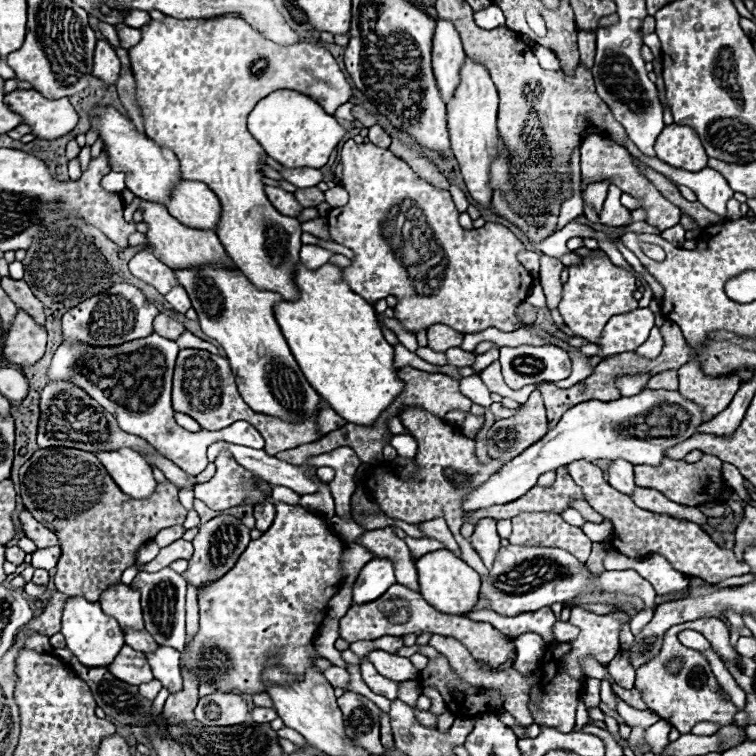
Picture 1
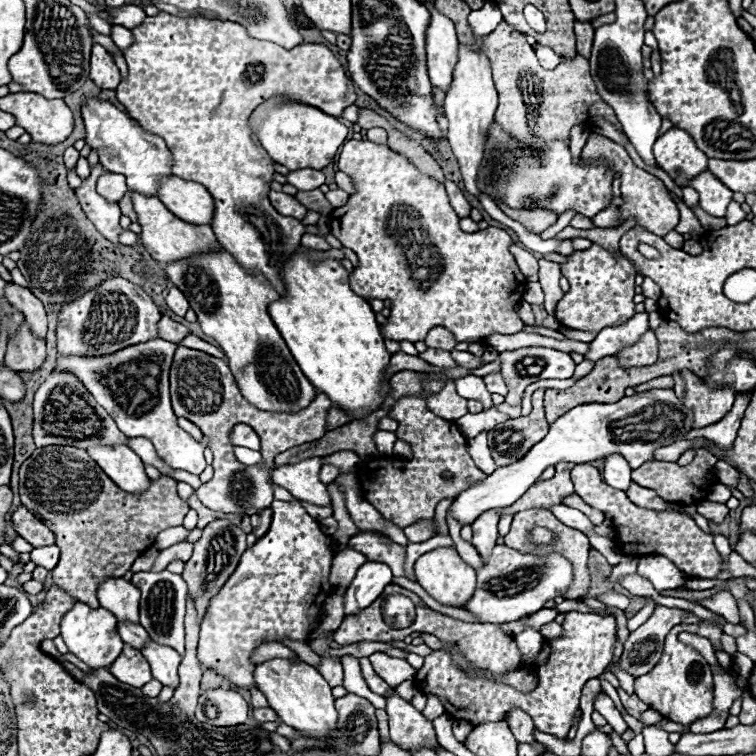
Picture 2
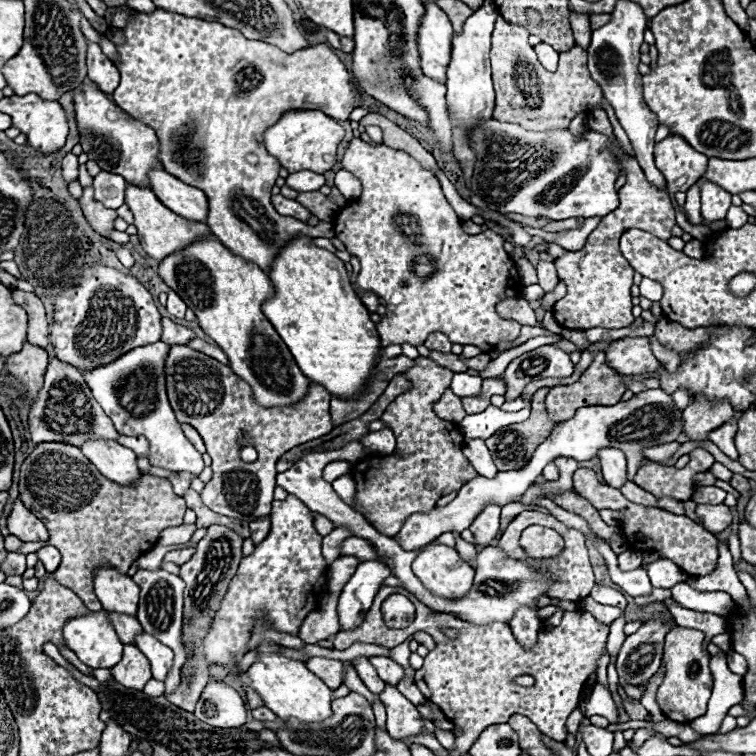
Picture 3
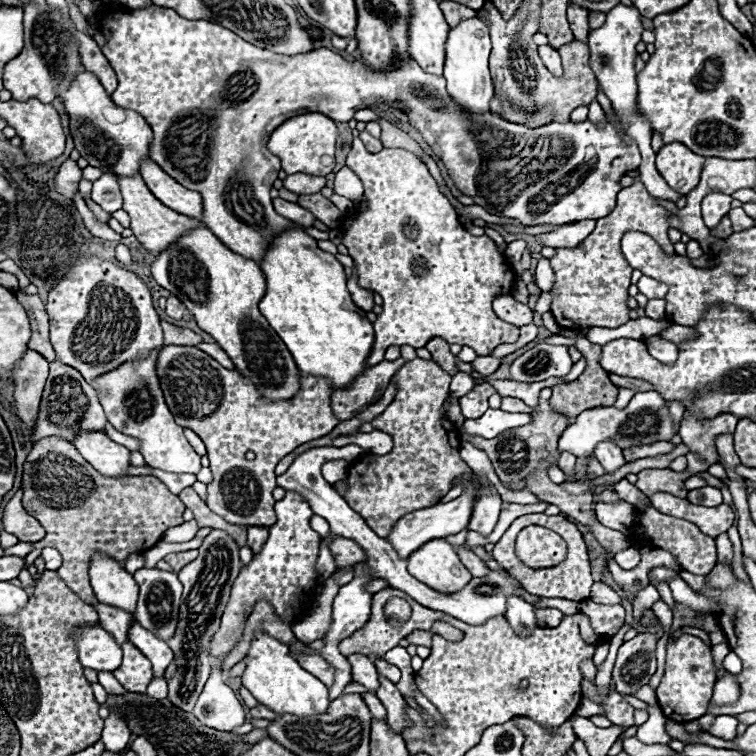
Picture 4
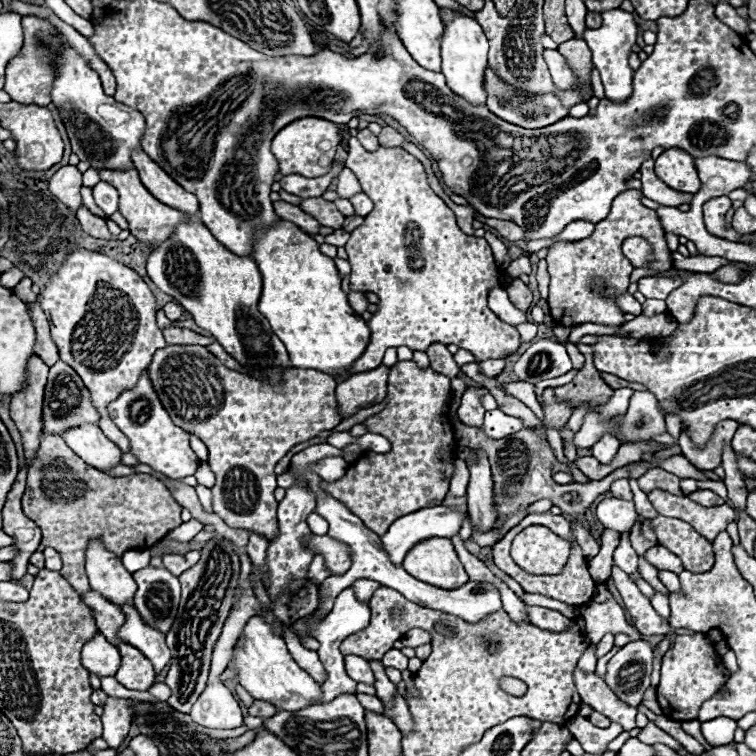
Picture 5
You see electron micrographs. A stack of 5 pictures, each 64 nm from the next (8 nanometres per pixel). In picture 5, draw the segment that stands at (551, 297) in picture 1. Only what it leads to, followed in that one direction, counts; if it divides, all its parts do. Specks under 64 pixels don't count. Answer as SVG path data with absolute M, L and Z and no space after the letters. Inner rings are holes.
M540 260L540 262L538 262L536 280L538 280L538 290L540 290L542 298L546 298L546 296L548 296L548 280L550 280L548 270L546 270L546 260Z

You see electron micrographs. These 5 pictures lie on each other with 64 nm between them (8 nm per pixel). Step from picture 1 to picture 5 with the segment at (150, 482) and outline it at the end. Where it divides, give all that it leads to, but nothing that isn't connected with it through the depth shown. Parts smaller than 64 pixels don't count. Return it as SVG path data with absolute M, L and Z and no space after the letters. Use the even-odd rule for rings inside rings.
M80 424L80 428L72 428L72 432L64 432L62 438L84 462L90 466L104 470L120 464L122 452L100 432L96 424Z

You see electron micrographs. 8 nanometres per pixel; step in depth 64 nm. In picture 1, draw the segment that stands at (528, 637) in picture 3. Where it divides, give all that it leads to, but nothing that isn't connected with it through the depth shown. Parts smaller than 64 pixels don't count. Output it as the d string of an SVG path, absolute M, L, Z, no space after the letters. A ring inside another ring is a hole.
M526 632L516 636L514 644L516 644L516 660L512 666L520 674L534 672L546 650L546 642L542 640L542 636L538 636L536 632Z

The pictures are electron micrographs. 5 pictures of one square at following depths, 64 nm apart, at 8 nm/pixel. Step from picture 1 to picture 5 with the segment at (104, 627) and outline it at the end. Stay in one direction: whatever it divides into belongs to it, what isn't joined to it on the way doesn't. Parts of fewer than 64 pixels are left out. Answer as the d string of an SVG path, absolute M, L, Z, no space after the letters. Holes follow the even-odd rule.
M100 632L82 648L82 666L98 678L114 676L120 668L120 652Z

